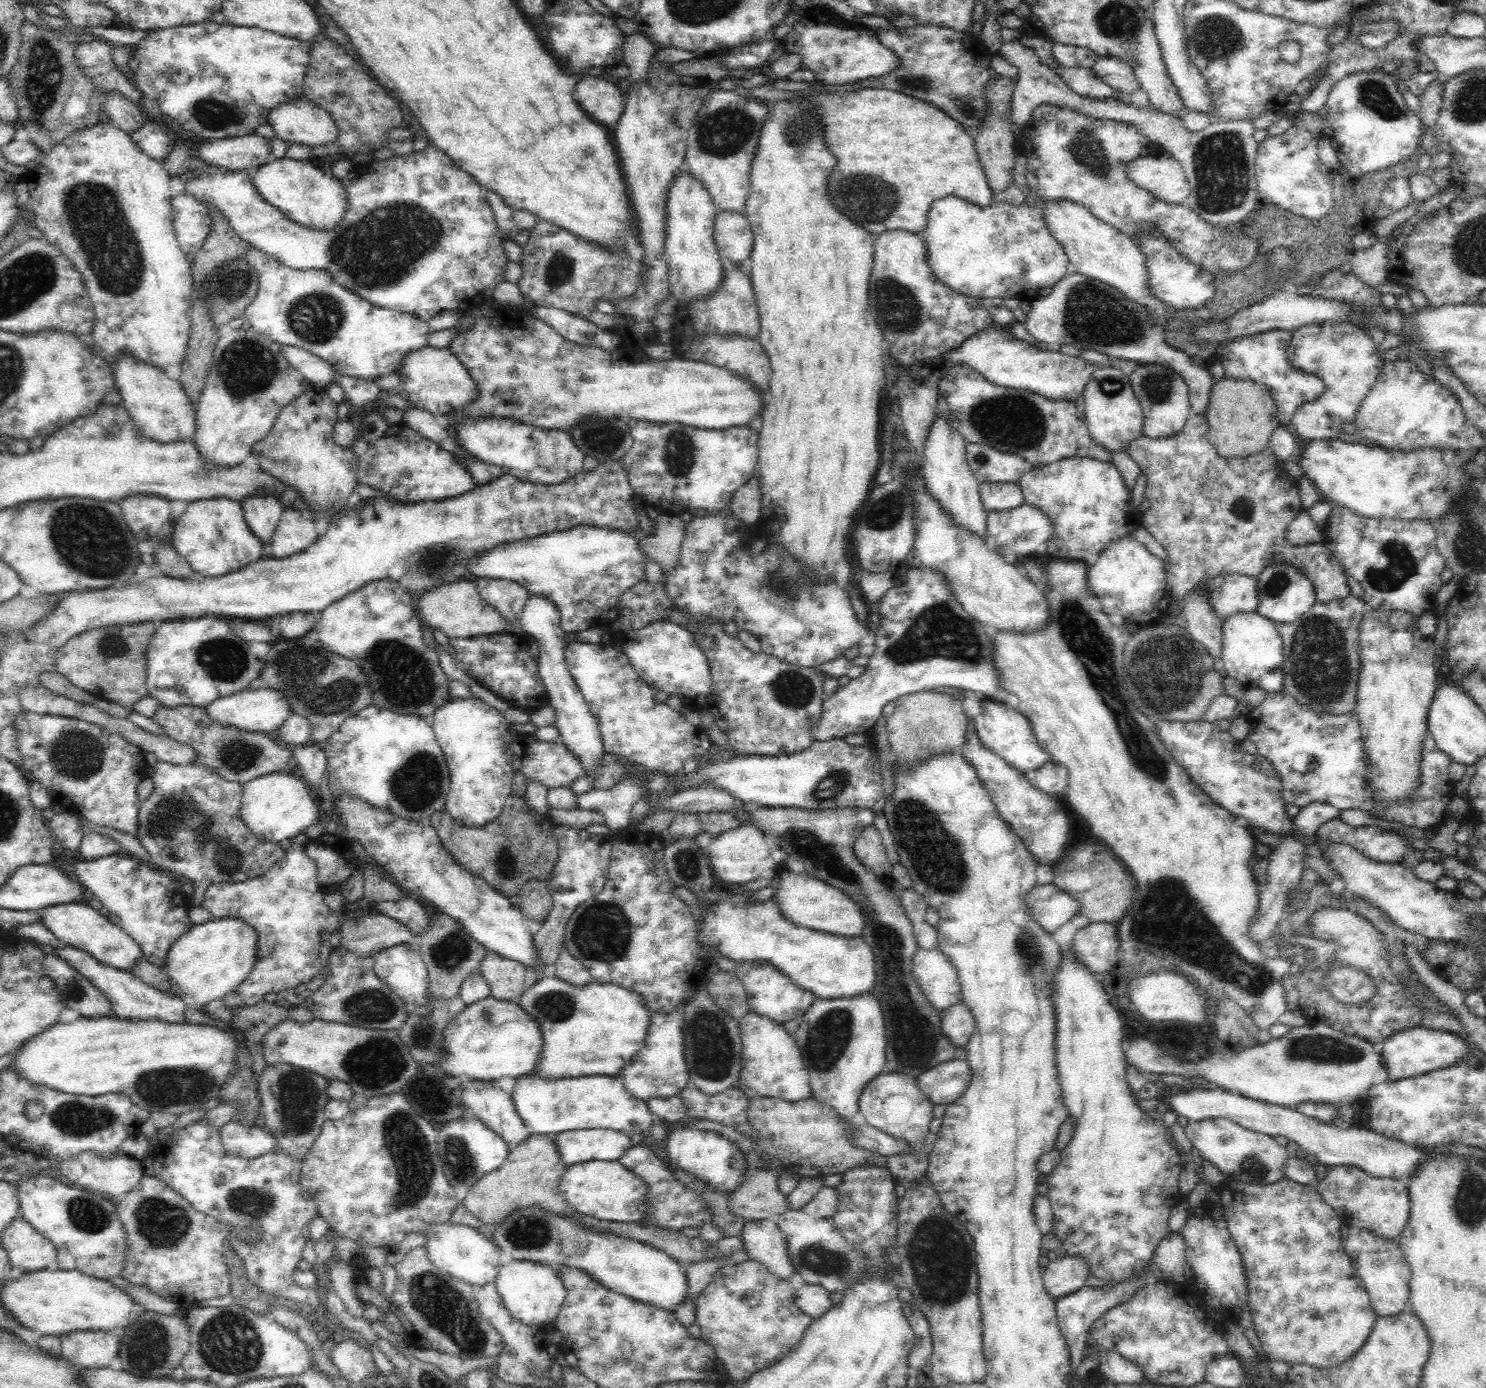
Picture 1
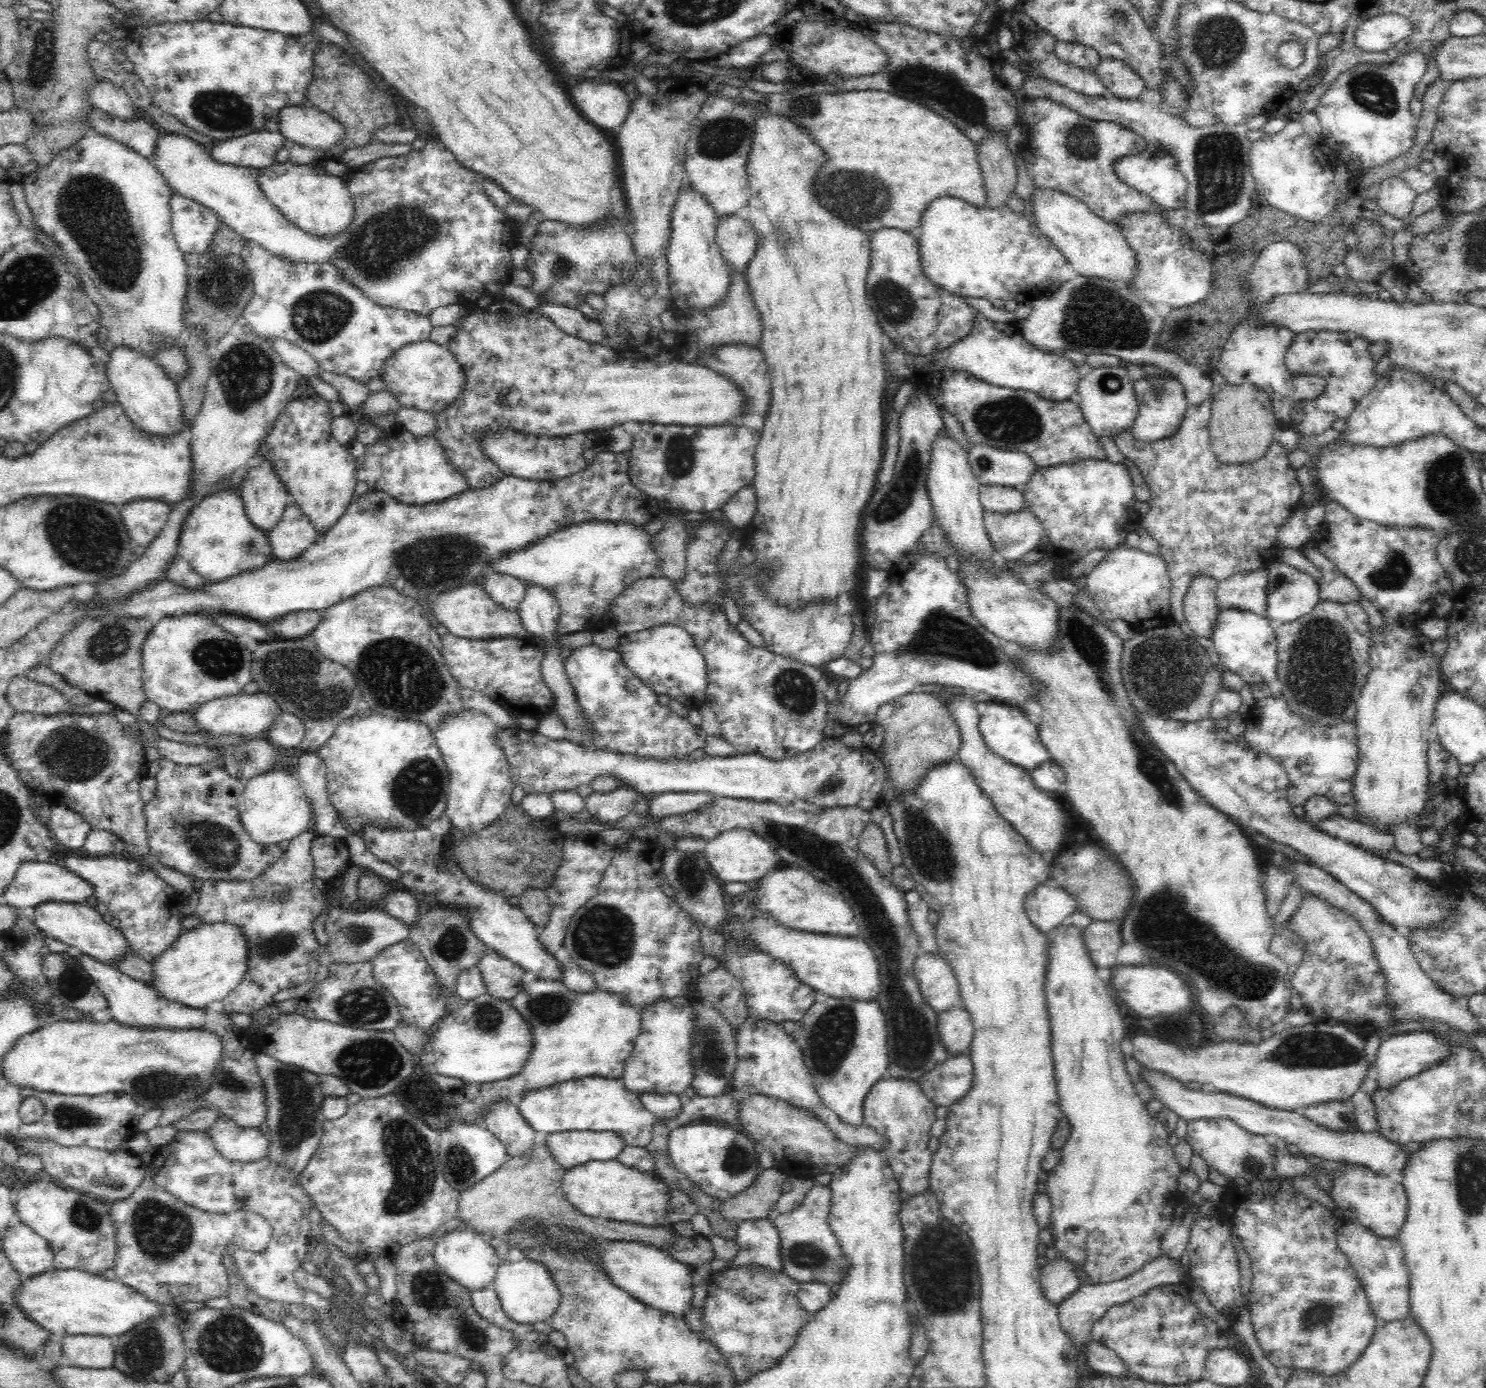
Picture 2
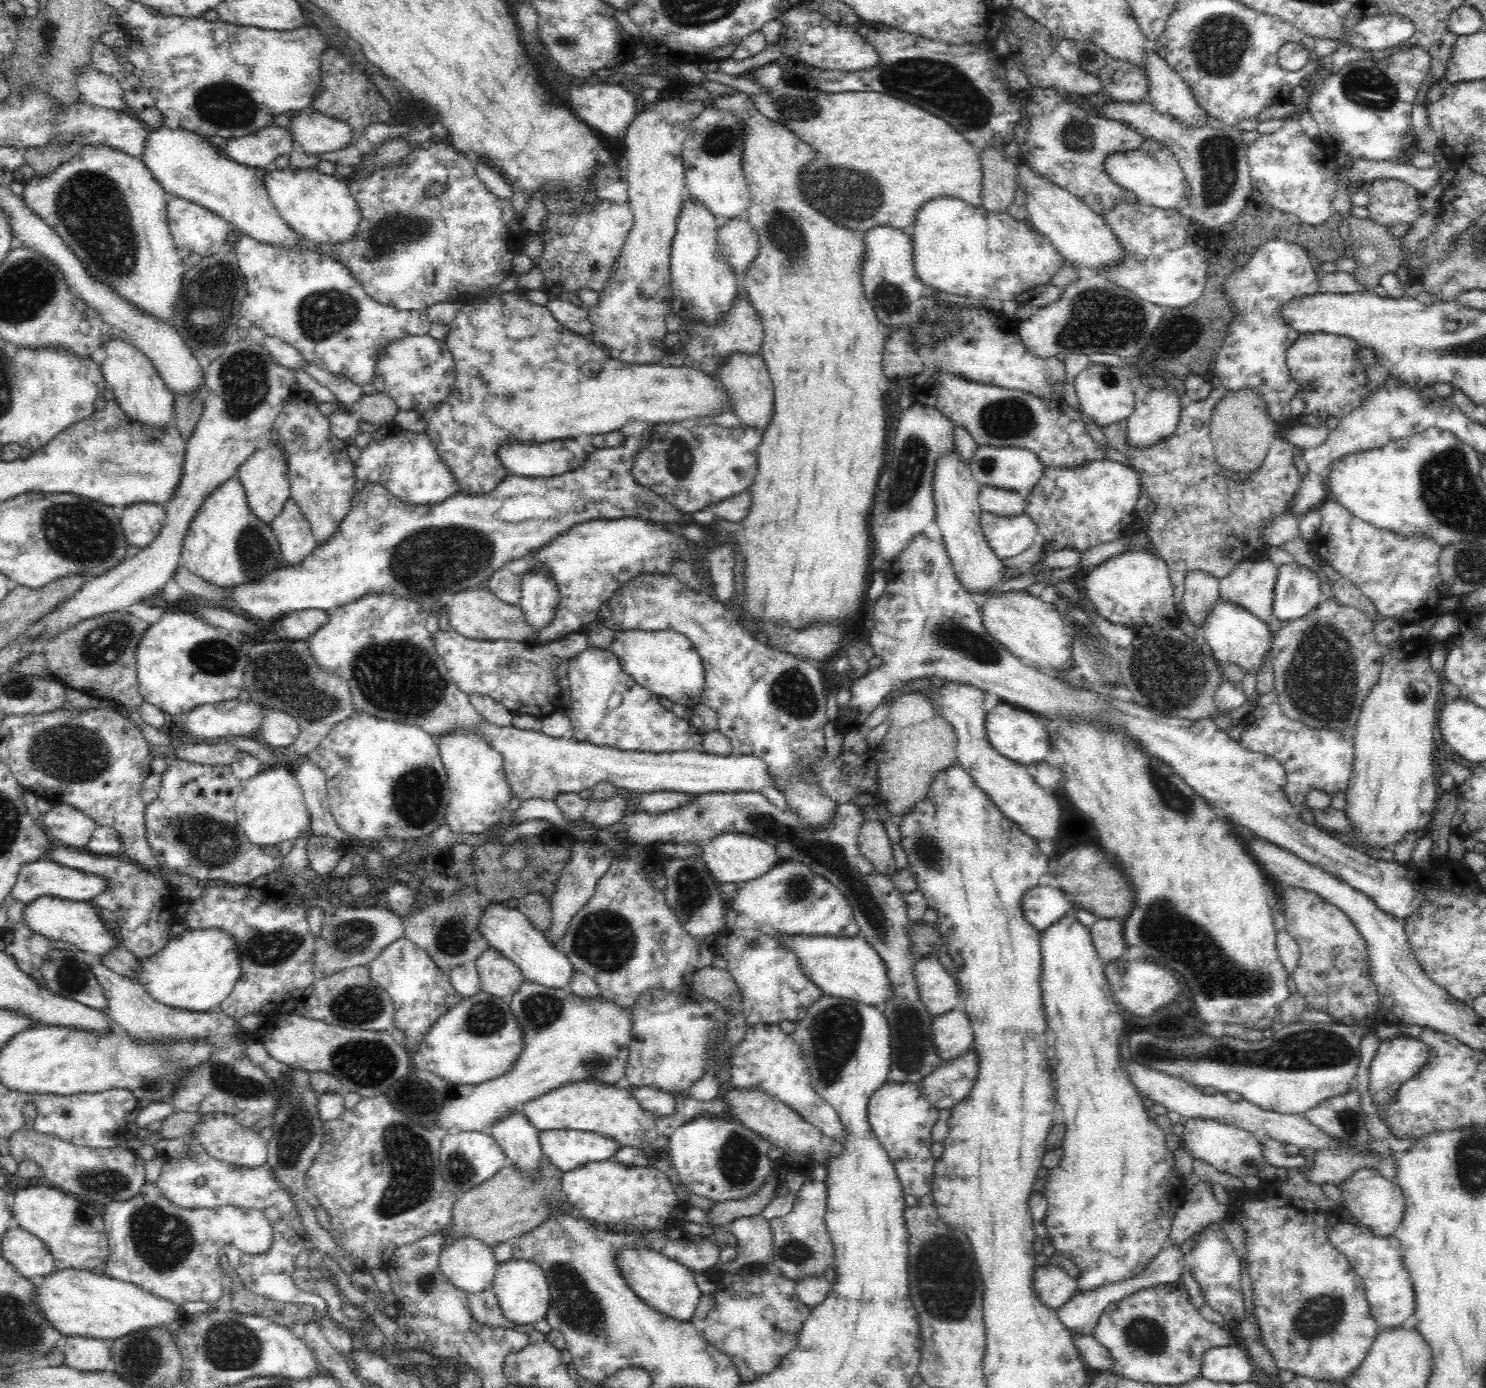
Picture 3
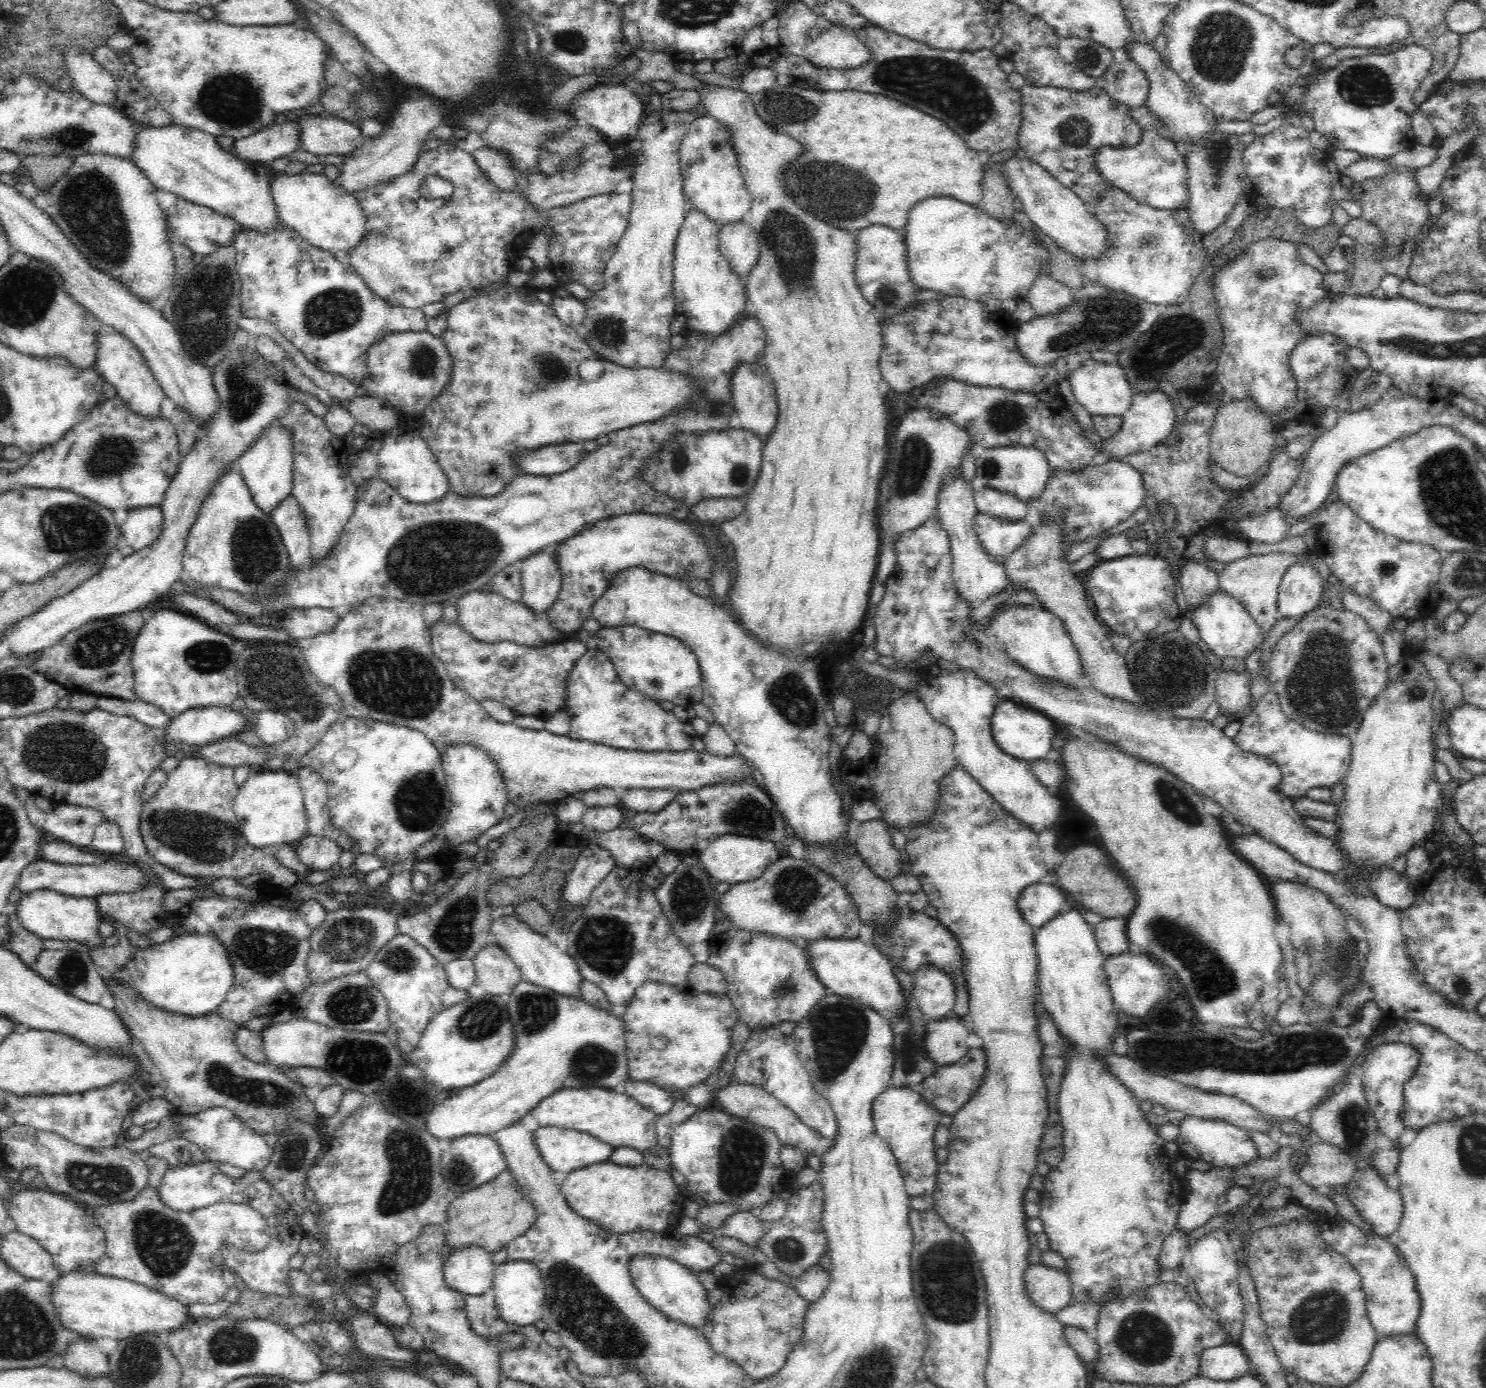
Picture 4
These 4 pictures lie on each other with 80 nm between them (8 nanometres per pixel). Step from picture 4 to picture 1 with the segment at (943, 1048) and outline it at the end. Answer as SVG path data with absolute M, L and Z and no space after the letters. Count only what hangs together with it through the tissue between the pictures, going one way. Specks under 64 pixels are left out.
M960 1002L940 1012L940 1028L954 1048L964 1051L974 1030L974 1017L966 1004Z

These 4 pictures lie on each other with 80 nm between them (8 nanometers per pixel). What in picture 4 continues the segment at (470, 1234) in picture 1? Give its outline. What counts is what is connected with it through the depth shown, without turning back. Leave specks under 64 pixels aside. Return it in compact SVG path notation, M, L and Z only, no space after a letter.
M469 1246L447 1253L443 1274L446 1285L455 1292L477 1296L493 1288L495 1268L488 1251Z

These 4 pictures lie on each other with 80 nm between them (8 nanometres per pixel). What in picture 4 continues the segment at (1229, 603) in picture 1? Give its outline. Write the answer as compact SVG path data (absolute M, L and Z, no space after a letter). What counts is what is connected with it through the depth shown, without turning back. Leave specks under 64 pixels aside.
M1307 545L1302 552L1269 552L1262 555L1248 555L1238 558L1234 562L1224 563L1224 568L1218 572L1220 590L1237 598L1250 616L1256 621L1256 625L1262 631L1262 642L1266 640L1268 632L1277 620L1283 618L1278 610L1278 595L1284 573L1295 564L1312 564L1316 559L1313 546Z

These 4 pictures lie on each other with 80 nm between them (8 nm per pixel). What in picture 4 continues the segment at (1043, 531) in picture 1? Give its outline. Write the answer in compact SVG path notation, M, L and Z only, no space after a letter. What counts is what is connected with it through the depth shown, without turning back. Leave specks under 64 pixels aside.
M978 513L972 523L980 547L990 557L1006 556L1014 552L1030 536L1031 523L1026 519L1008 522Z

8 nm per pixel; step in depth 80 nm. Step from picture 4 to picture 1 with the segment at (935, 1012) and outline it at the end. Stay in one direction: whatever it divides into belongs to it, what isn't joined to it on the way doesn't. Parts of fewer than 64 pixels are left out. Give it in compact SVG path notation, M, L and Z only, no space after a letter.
M916 951L912 974L934 1010L941 1012L961 1002L958 975L948 957L940 951Z

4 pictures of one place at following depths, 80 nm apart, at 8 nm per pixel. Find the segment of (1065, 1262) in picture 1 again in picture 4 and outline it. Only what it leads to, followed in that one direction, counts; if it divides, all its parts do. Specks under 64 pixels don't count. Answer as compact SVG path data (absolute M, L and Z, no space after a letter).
M1029 1263L1023 1280L1028 1299L1042 1311L1055 1315L1072 1302L1071 1283L1065 1272Z

